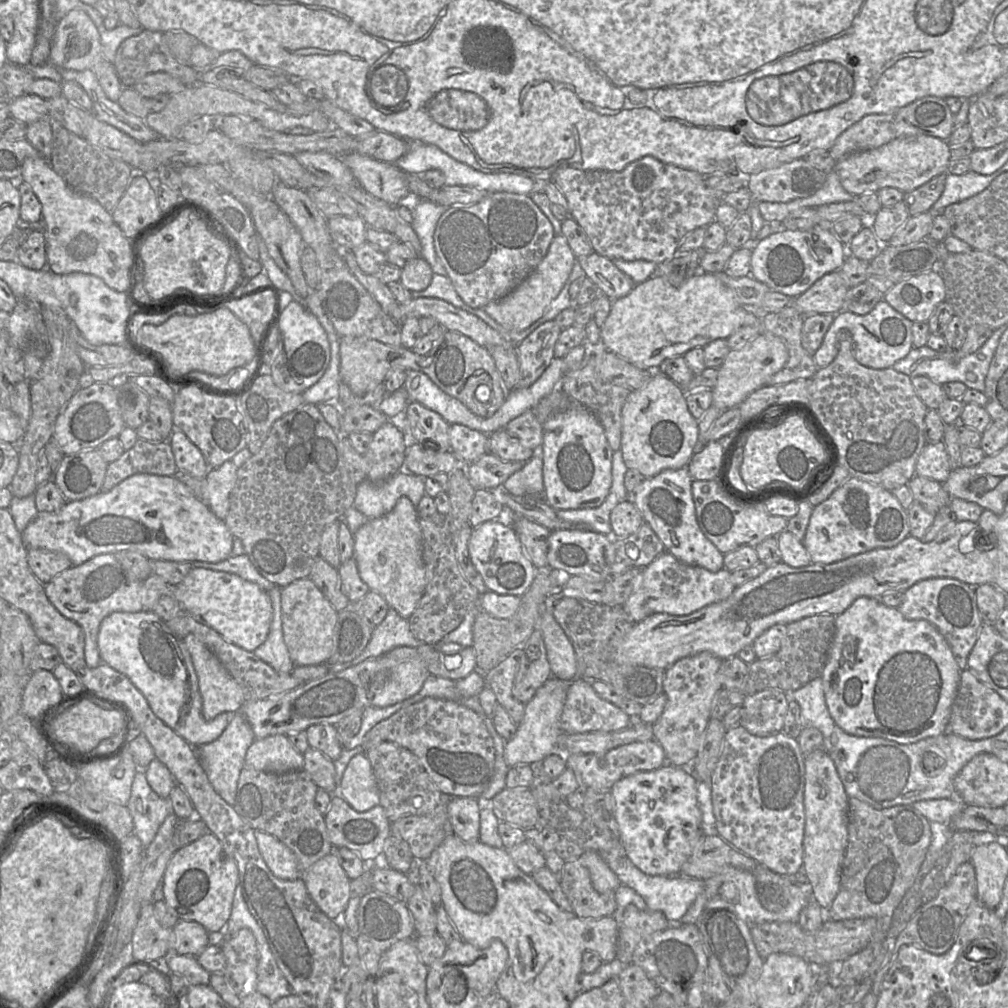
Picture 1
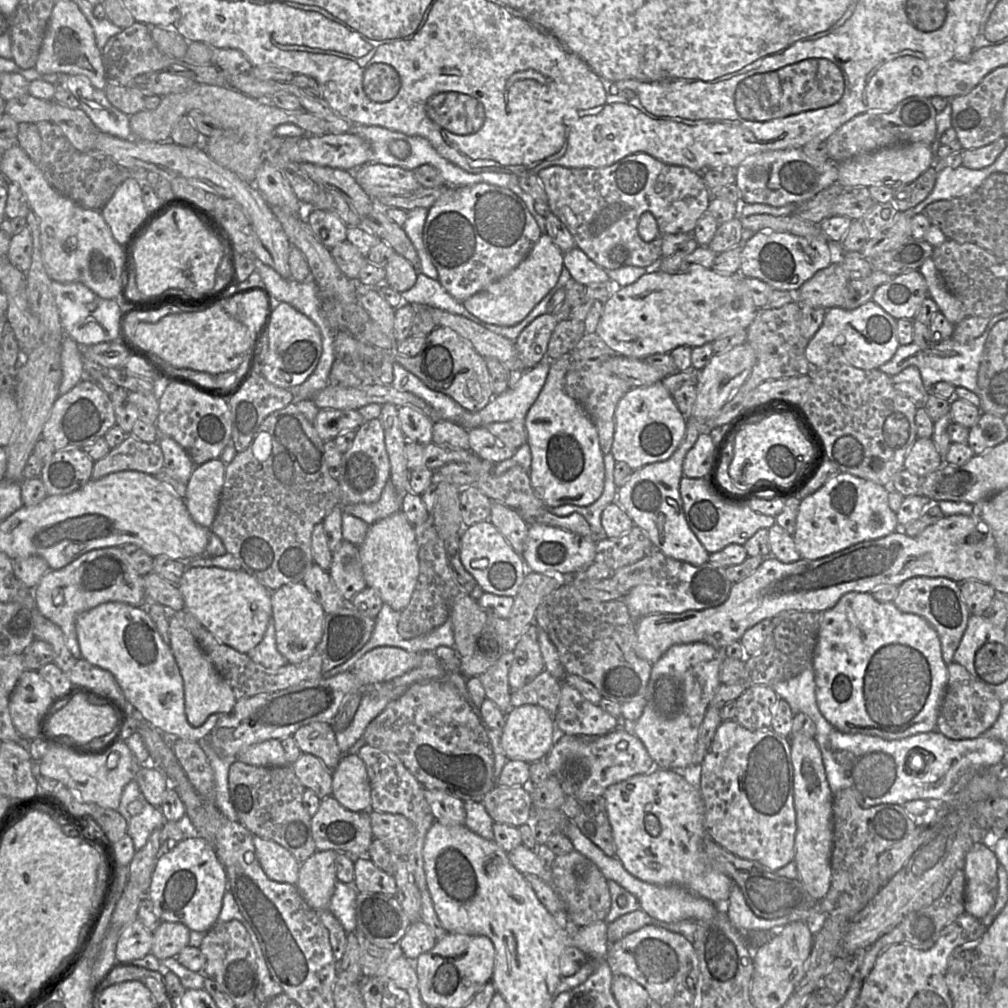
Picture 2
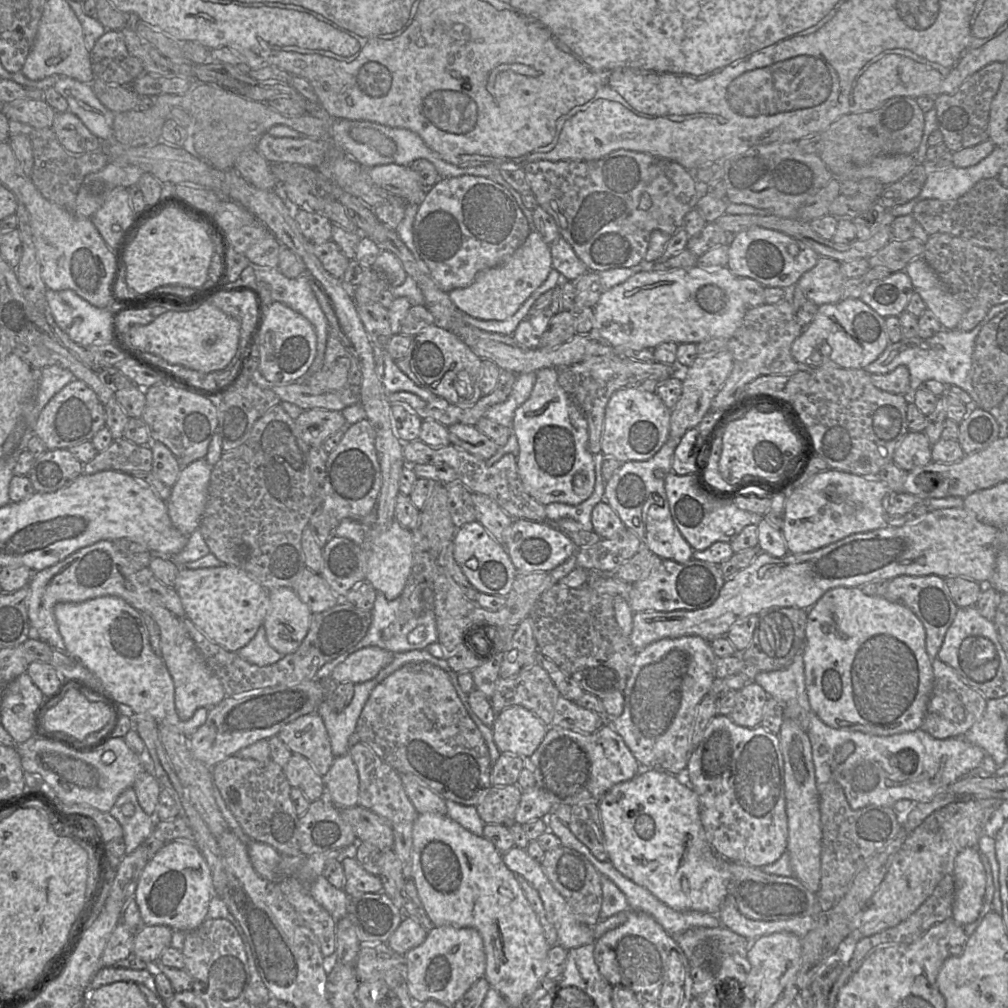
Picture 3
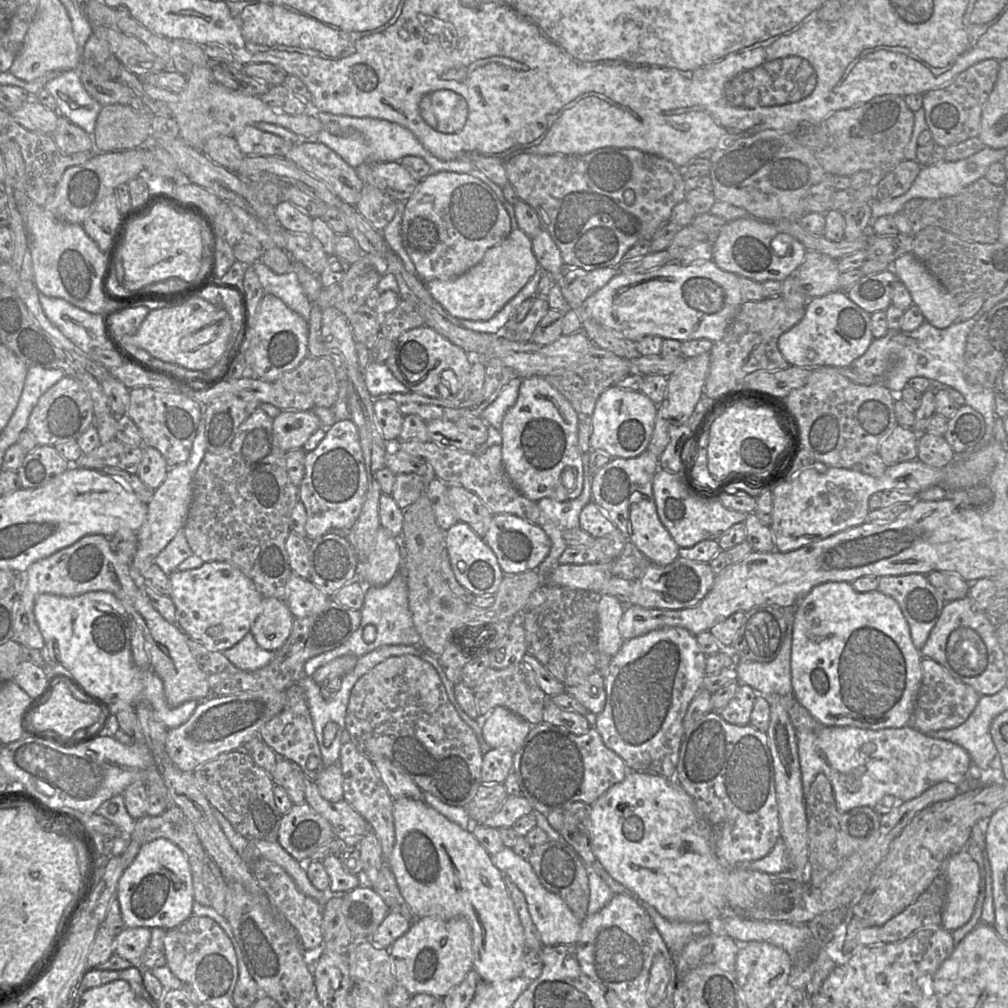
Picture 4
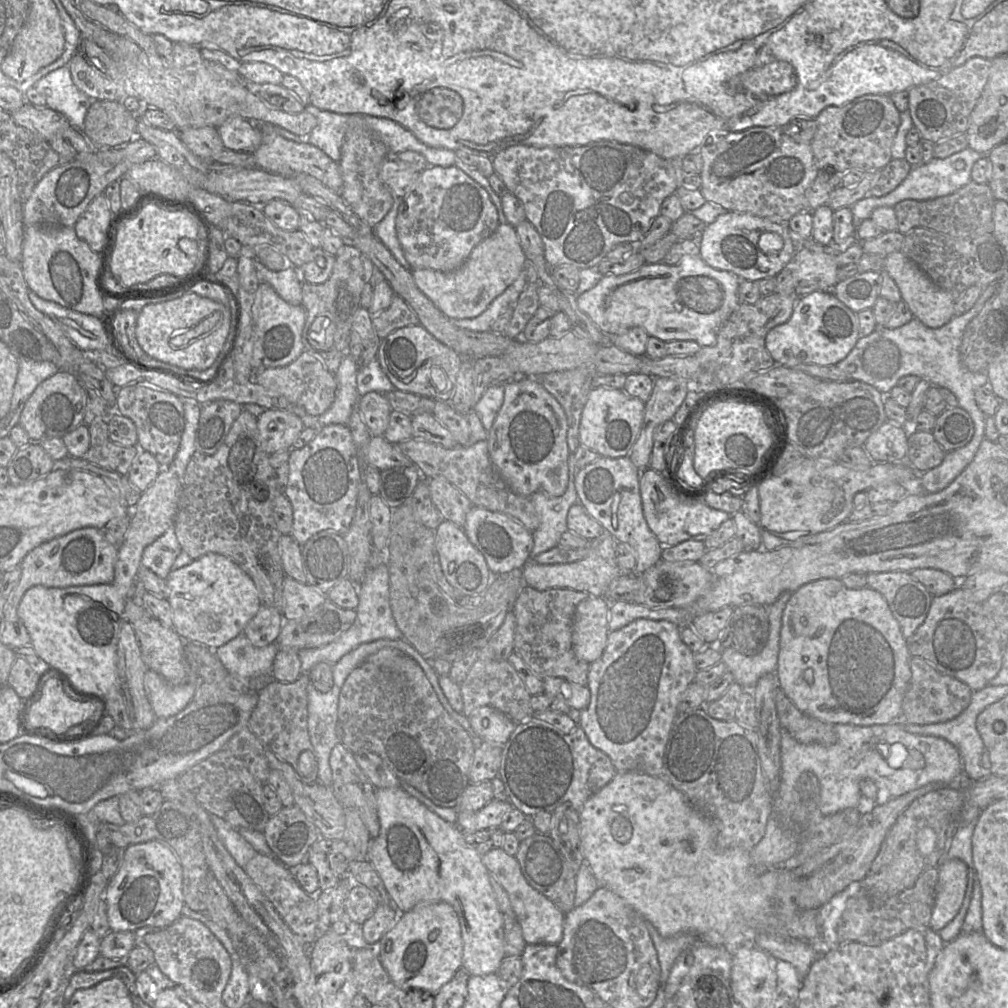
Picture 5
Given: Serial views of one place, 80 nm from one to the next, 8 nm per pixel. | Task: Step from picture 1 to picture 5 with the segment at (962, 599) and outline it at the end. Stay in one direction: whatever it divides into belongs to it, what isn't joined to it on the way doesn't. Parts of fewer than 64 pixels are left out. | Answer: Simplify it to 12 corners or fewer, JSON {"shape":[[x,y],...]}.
{"shape":[[910,572],[869,573],[906,639],[933,598]]}

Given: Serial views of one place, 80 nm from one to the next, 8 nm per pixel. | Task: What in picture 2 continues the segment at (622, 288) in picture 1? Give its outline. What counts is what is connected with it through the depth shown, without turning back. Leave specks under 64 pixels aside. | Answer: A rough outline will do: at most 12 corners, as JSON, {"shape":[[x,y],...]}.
{"shape":[[578,247],[564,252],[564,268],[584,285],[607,283],[607,271]]}

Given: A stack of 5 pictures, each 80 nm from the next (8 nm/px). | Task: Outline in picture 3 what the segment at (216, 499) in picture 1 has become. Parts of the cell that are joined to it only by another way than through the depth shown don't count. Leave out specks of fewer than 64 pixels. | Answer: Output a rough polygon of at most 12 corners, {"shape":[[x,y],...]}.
{"shape":[[183,467],[166,498],[184,535],[199,529],[212,467]]}

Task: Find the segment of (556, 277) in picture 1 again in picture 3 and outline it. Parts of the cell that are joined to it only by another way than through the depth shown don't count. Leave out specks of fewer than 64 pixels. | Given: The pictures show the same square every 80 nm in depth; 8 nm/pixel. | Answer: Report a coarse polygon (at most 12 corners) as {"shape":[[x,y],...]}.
{"shape":[[532,230],[504,262],[447,295],[476,319],[503,321],[552,269]]}

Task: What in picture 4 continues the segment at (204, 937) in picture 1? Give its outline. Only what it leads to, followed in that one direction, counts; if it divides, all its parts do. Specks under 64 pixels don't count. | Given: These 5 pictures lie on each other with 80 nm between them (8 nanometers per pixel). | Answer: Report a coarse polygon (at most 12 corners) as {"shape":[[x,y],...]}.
{"shape":[[124,928],[114,954],[140,967],[151,930]]}

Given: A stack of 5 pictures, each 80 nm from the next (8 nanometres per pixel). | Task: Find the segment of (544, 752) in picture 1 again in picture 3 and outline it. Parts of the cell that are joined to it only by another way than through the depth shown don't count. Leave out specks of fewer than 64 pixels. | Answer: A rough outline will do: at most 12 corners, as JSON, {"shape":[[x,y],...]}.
{"shape":[[524,707],[497,713],[501,754],[528,758],[548,727]]}

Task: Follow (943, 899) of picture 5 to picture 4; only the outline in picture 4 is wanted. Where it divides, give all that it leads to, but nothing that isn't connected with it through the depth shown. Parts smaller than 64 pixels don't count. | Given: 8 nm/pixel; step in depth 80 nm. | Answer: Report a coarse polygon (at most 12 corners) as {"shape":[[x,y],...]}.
{"shape":[[963,849],[949,859],[941,926],[968,922],[980,891],[980,870]]}

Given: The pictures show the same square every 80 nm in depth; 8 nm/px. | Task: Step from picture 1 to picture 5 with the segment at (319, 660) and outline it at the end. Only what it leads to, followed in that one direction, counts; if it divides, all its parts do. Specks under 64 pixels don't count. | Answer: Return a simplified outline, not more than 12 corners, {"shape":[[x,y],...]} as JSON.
{"shape":[[260,604],[243,634],[253,646],[275,643],[281,610]]}

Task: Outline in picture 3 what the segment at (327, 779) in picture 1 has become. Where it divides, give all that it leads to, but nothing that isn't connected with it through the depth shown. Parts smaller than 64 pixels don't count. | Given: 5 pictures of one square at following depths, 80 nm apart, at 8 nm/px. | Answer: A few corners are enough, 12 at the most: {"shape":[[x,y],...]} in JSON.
{"shape":[[293,754],[283,769],[310,802],[325,797],[323,776]]}

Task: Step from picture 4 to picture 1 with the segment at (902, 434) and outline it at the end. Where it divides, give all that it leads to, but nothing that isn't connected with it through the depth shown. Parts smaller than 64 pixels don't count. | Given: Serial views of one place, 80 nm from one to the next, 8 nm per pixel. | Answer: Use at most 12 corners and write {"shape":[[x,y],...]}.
{"shape":[[943,442],[927,443],[916,475],[943,483],[953,468]]}

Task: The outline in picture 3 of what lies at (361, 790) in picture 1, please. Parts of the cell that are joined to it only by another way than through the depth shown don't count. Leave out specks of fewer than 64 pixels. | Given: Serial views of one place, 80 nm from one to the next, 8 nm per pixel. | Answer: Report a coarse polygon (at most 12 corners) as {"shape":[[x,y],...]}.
{"shape":[[349,754],[323,776],[337,808],[358,806],[359,776]]}

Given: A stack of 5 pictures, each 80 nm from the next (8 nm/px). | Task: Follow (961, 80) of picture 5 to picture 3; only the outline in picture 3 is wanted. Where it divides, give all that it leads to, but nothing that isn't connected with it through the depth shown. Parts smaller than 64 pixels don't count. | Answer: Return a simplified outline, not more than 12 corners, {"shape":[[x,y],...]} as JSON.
{"shape":[[1005,63],[935,97],[937,129],[951,152],[989,139]]}

